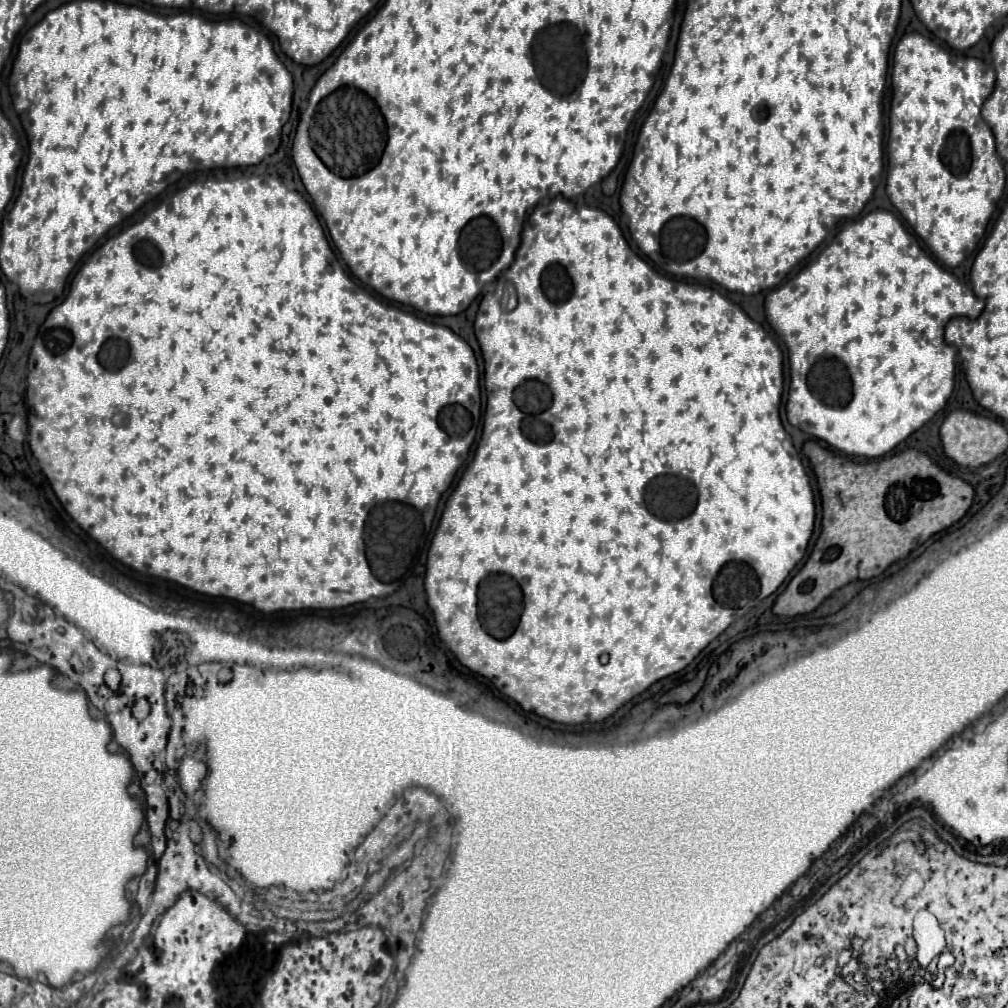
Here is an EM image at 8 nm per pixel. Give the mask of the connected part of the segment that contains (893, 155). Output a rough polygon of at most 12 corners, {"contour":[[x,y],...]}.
{"contour":[[907,34],[887,196],[936,259],[975,252],[1005,188],[995,72]]}

